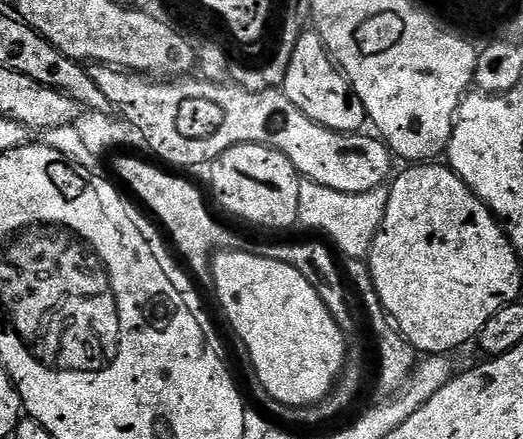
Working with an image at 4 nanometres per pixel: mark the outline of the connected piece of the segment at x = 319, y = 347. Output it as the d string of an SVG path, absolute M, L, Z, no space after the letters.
M223 250L213 256L212 278L217 298L253 361L253 370L258 378L256 381L270 396L284 405L303 407L315 405L332 392L345 367L346 331L333 319L317 289L307 284L307 280L303 280L291 264L242 250Z

